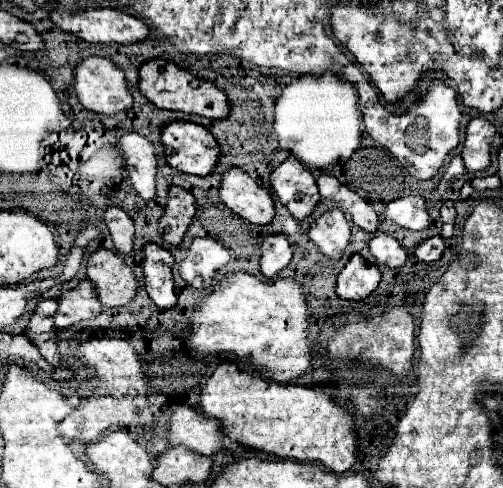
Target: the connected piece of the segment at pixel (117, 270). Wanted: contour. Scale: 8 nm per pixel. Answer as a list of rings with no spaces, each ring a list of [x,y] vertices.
[[[99,248],[89,256],[87,278],[95,284],[95,292],[103,306],[123,306],[137,290],[131,268],[111,250]]]

